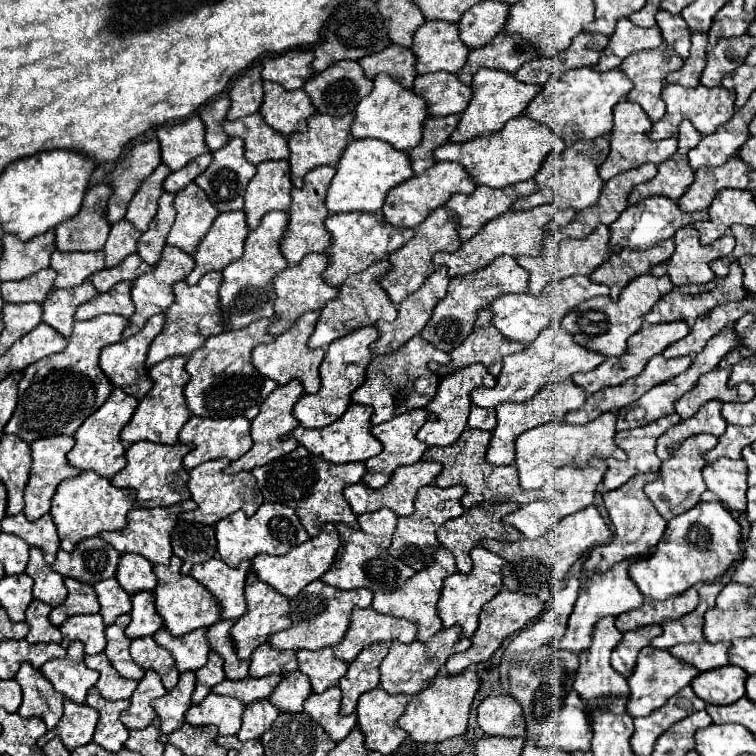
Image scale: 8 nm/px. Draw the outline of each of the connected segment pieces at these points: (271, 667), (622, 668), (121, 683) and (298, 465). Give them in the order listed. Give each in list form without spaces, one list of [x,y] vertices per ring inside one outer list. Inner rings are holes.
[[[263,643],[251,655],[251,667],[249,667],[251,677],[265,677],[271,673],[287,675],[291,671],[297,671],[297,657],[295,651],[291,649],[279,651],[273,649],[269,643]]]
[[[649,625],[649,627],[643,627],[643,629],[635,629],[635,633],[625,633],[623,639],[621,639],[621,643],[619,643],[619,647],[613,649],[611,665],[623,677],[629,677],[629,673],[635,667],[639,651],[643,647],[647,647],[651,643],[651,639],[657,637],[657,635],[661,635],[661,633],[663,633],[661,625]]]
[[[97,653],[97,655],[87,655],[85,663],[99,671],[101,677],[97,681],[97,689],[101,691],[103,697],[107,699],[129,699],[133,695],[133,691],[137,689],[137,681],[133,679],[125,679],[121,677],[115,667],[109,663],[105,653]]]
[[[297,447],[289,455],[271,461],[267,465],[255,467],[251,471],[257,477],[257,485],[267,501],[279,501],[293,507],[301,519],[301,525],[307,529],[311,537],[321,531],[323,523],[347,523],[355,527],[357,515],[351,511],[347,499],[343,497],[343,489],[351,483],[361,481],[365,475],[365,463],[343,463],[335,465],[317,455],[311,455],[305,447]]]

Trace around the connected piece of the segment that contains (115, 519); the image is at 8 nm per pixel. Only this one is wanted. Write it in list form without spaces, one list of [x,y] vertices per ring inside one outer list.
[[[83,471],[77,477],[63,481],[51,501],[51,517],[57,525],[61,549],[71,551],[83,539],[99,535],[103,531],[119,531],[127,525],[127,513],[133,509],[135,491],[117,489],[111,479],[99,477],[95,471]]]

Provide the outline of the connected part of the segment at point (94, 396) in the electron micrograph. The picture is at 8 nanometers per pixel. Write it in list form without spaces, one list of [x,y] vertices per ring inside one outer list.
[[[101,315],[89,321],[75,321],[69,345],[63,353],[43,357],[23,371],[17,409],[5,427],[5,433],[13,433],[27,443],[51,435],[73,435],[81,423],[107,401],[113,389],[107,375],[103,379],[99,353],[105,345],[121,341],[125,327],[127,319],[119,315]]]

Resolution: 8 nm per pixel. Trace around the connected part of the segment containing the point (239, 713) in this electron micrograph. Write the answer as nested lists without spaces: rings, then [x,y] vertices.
[[[211,693],[199,705],[191,705],[185,713],[187,723],[191,725],[217,725],[219,735],[237,735],[241,727],[245,705],[233,697],[223,697]]]

